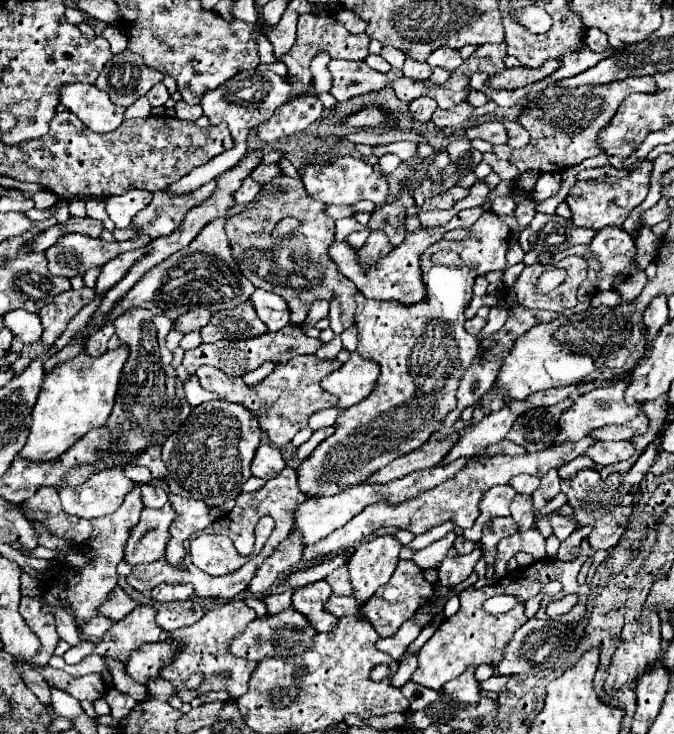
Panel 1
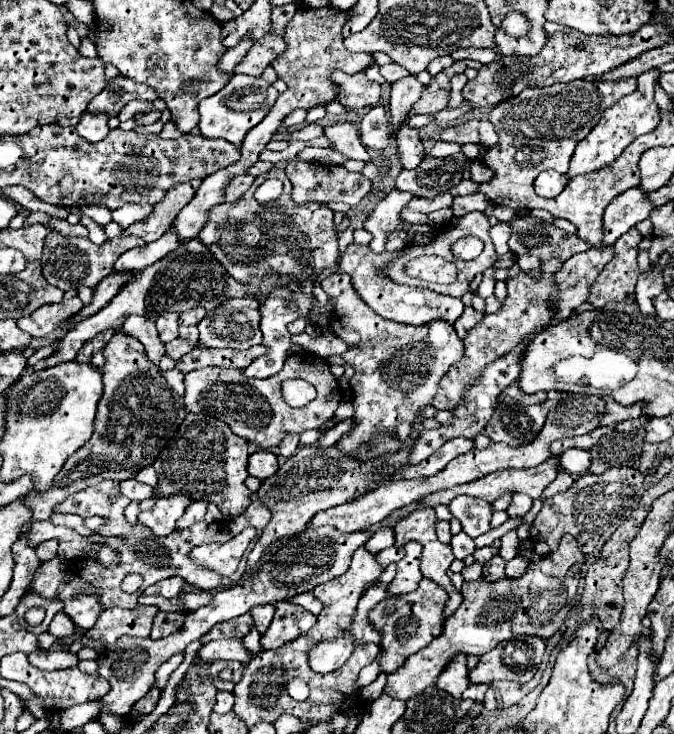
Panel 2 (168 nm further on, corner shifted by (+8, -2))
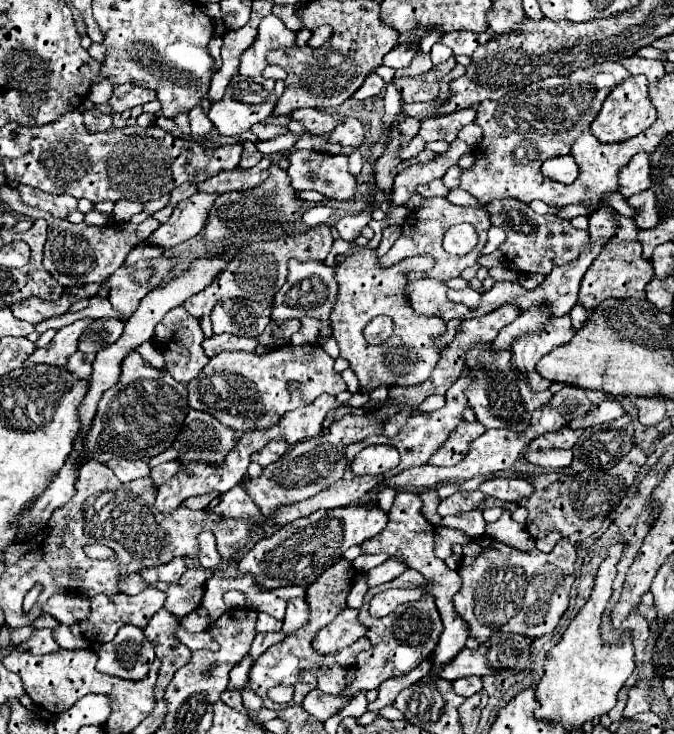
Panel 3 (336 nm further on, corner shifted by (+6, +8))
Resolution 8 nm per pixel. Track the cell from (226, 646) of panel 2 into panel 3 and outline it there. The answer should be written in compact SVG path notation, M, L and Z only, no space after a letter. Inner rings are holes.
M183 628L177 630L177 638L189 648L189 650L217 650L219 644L211 638L211 634L205 630L205 632L199 632L199 634L191 634L191 632L185 632Z

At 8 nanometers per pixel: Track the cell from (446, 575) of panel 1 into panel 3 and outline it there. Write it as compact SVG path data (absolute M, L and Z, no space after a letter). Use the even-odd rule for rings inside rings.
M407 570L403 572L399 578L387 582L387 584L381 584L381 586L375 586L375 588L369 588L367 594L365 594L365 600L363 600L363 606L361 606L361 612L359 612L359 620L361 624L365 624L369 630L367 630L367 638L371 640L371 650L367 652L361 652L357 656L357 678L351 686L347 686L343 690L343 694L347 696L355 696L357 692L361 690L373 690L373 688L379 688L379 684L387 678L393 678L393 676L401 676L409 670L413 670L417 664L421 664L421 660L425 660L425 656L431 656L435 646L437 646L437 640L439 640L439 634L441 634L441 618L439 618L439 612L435 608L435 598L431 594L423 594L421 596L421 604L401 604L397 610L393 610L389 616L385 618L371 618L369 616L369 600L381 592L381 590L389 590L389 588L425 588L427 580L421 572L417 570Z

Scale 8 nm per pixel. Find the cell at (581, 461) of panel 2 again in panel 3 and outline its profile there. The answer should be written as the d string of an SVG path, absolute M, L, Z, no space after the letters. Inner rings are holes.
M555 448L555 450L543 450L543 452L525 452L525 458L531 464L539 464L545 468L565 468L571 466L573 460L573 452L565 450L565 448Z

